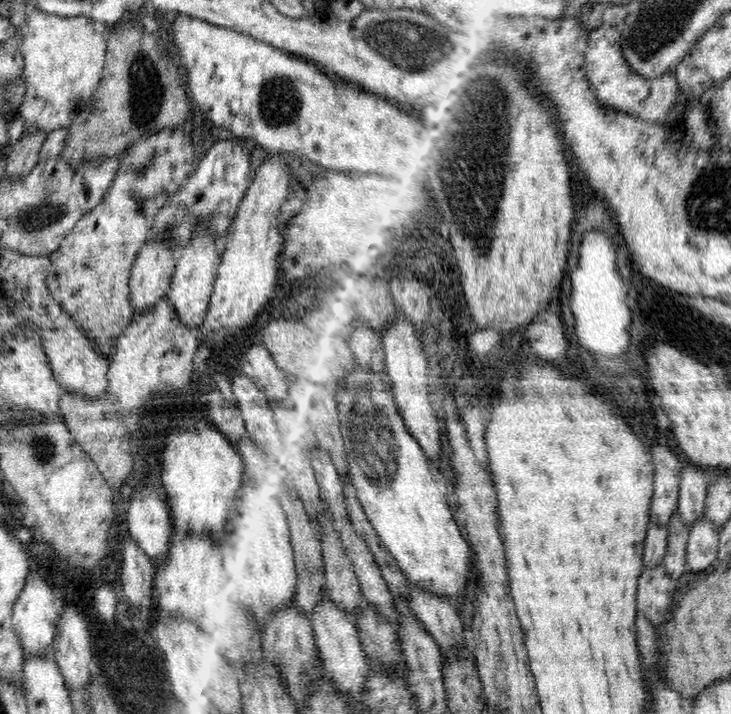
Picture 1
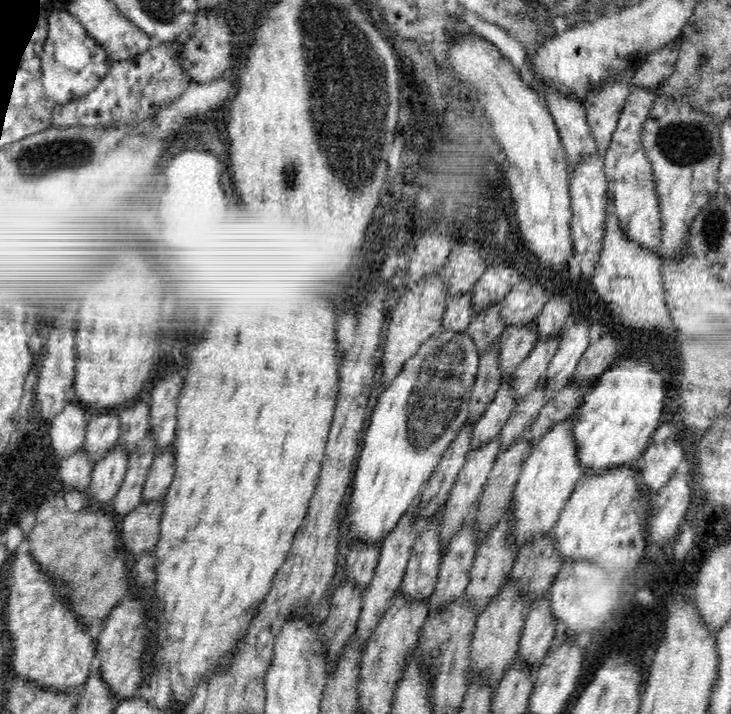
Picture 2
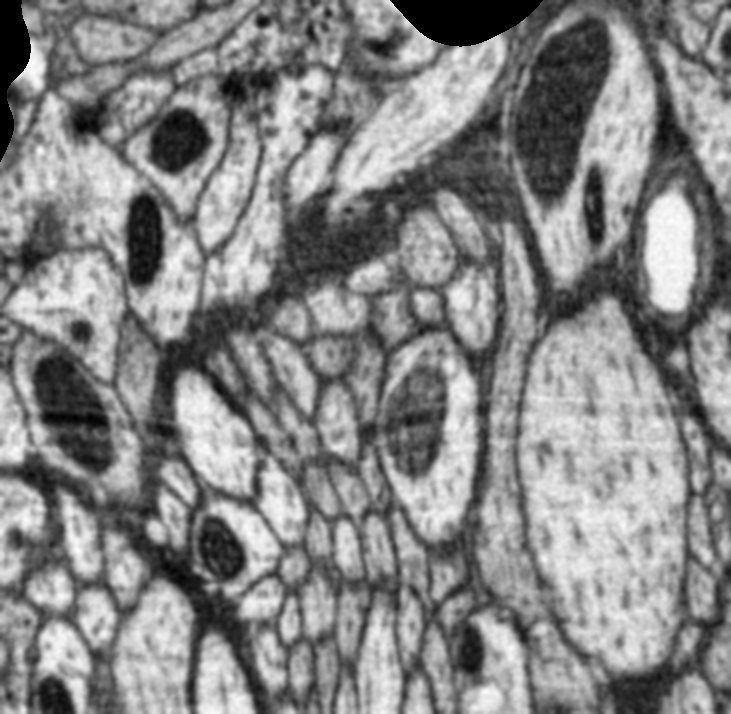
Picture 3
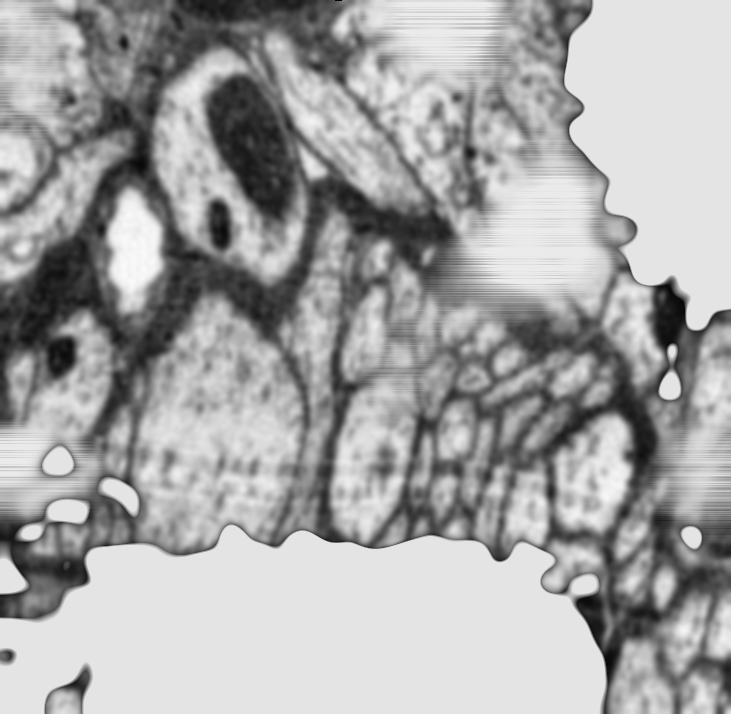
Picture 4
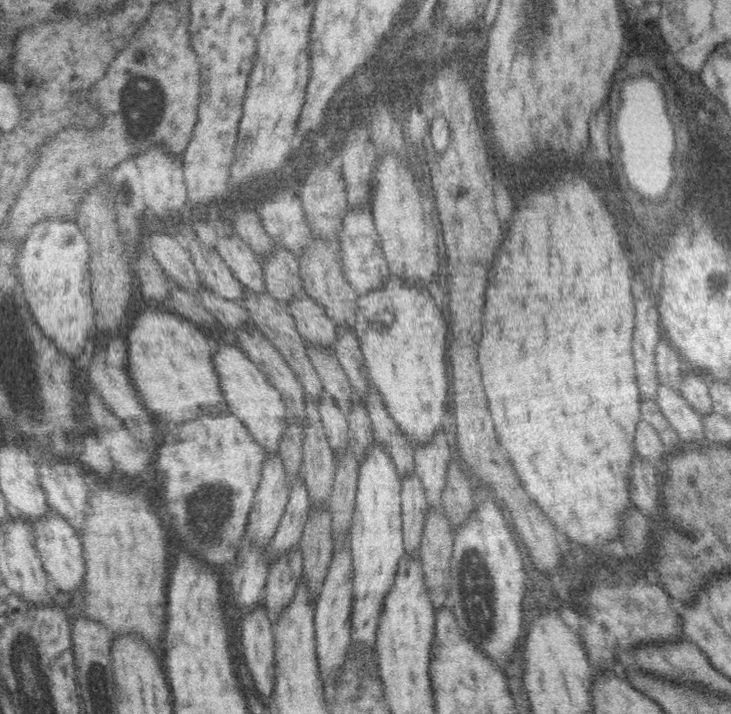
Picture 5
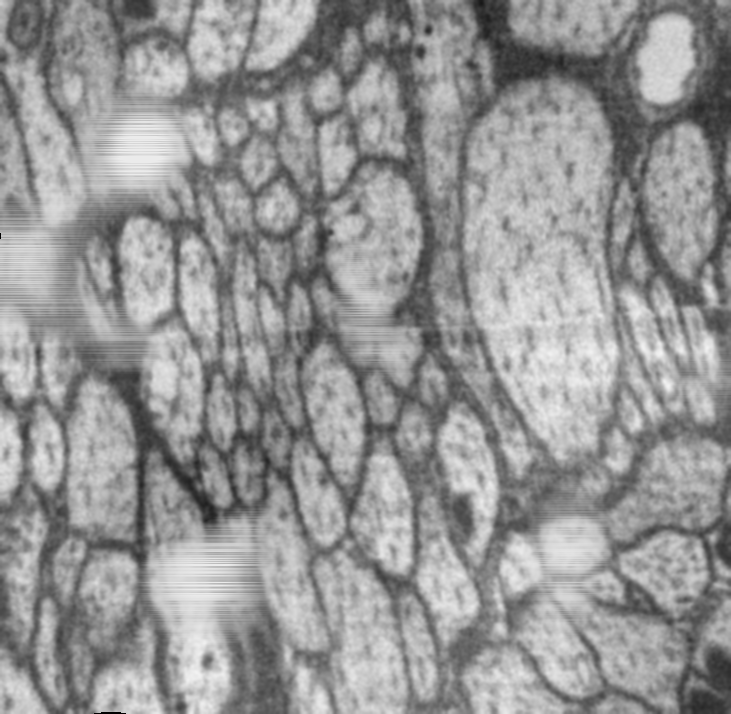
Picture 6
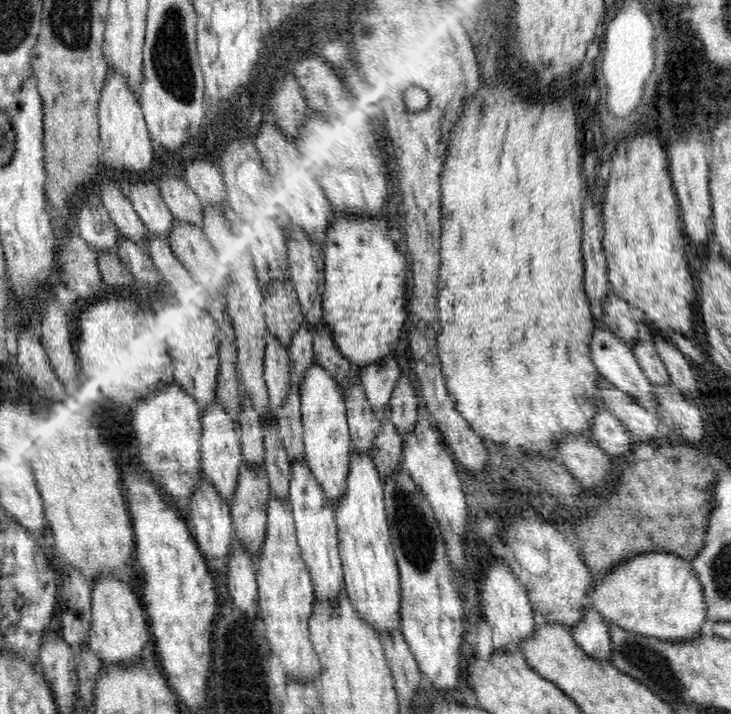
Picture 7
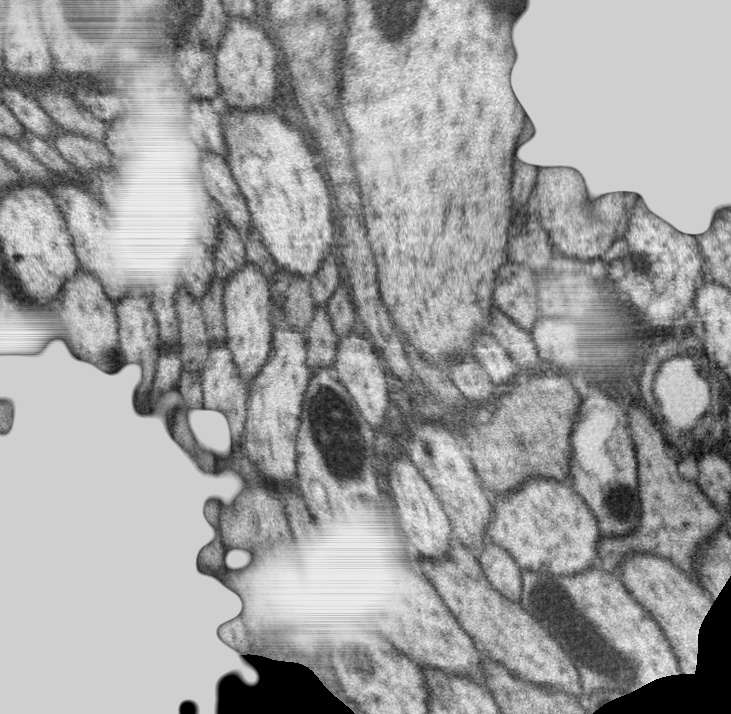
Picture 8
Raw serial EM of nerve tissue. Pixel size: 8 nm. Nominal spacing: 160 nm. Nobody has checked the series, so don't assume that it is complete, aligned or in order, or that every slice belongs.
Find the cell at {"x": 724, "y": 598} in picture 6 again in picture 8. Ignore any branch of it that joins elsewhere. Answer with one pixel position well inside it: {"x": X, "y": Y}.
{"x": 629, "y": 651}

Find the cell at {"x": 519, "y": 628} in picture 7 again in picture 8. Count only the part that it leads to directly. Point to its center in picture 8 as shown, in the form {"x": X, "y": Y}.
{"x": 425, "y": 526}

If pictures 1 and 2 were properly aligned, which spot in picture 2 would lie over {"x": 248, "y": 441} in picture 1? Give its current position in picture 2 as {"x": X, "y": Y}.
{"x": 550, "y": 415}

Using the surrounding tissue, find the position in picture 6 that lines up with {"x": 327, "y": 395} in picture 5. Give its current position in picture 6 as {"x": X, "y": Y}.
{"x": 277, "y": 330}

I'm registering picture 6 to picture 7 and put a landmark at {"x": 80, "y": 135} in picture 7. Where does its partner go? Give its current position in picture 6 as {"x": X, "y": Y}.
{"x": 106, "y": 25}

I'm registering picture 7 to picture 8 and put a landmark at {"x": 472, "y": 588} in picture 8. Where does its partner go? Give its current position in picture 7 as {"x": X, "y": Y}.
{"x": 542, "y": 640}

